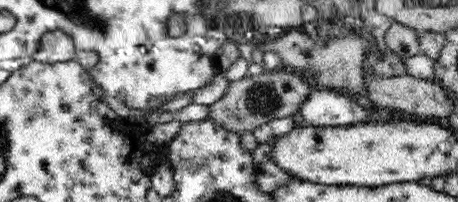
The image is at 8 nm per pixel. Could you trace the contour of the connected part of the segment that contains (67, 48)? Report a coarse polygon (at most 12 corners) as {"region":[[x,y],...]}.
{"region":[[50,32],[32,59],[45,64],[77,61],[70,37]]}

